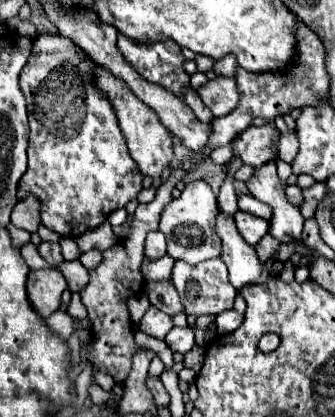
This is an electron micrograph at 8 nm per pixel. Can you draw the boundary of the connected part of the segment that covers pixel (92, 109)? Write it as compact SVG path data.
M40 35L34 39L32 55L20 75L22 93L28 101L30 145L28 169L18 183L18 199L34 193L42 201L42 225L54 229L62 237L76 237L102 225L112 211L124 207L142 191L142 173L128 153L128 143L110 99L96 85L94 67L96 63L72 39L62 35Z

